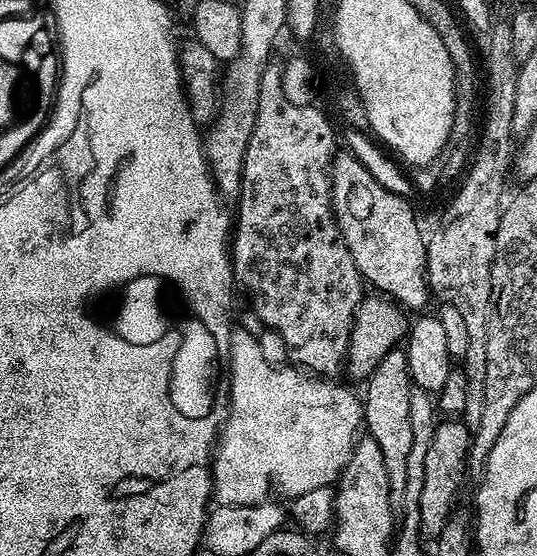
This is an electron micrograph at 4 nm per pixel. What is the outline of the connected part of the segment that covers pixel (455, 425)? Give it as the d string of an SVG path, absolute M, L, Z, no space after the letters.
M444 419L434 431L434 443L430 443L426 454L426 480L422 482L422 527L425 538L439 537L442 527L446 527L448 514L457 504L456 496L460 493L460 484L466 481L468 468L468 449L472 446L473 434L460 419Z

